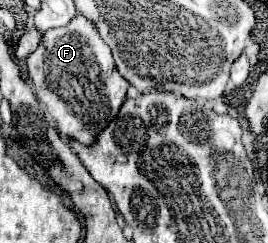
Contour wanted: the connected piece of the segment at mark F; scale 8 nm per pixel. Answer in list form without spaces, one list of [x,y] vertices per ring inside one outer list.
[[[75,17],[65,27],[49,29],[39,47],[25,61],[37,99],[47,107],[63,137],[73,137],[91,145],[117,115],[129,83],[115,71],[111,49],[101,41],[97,29],[83,17]]]

